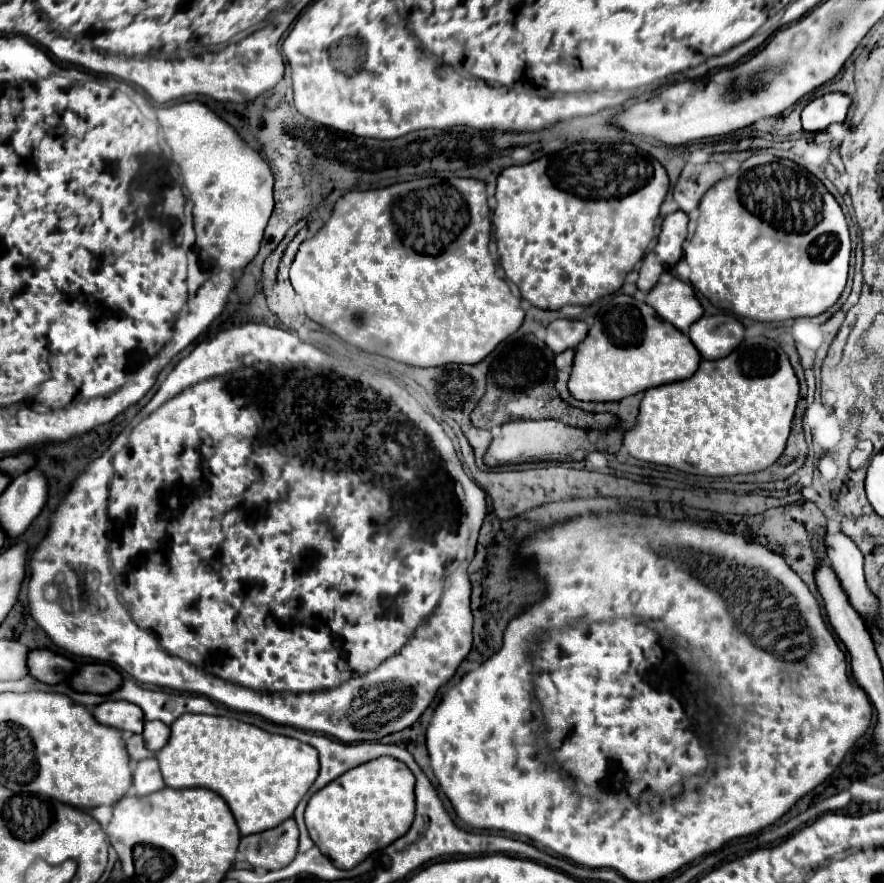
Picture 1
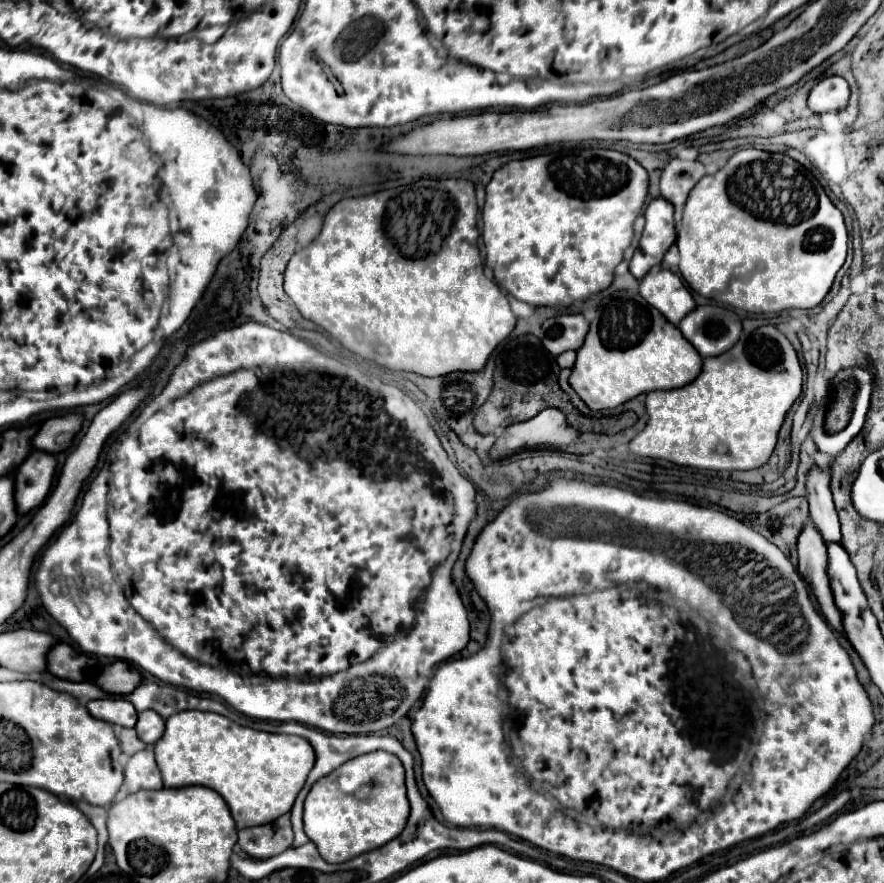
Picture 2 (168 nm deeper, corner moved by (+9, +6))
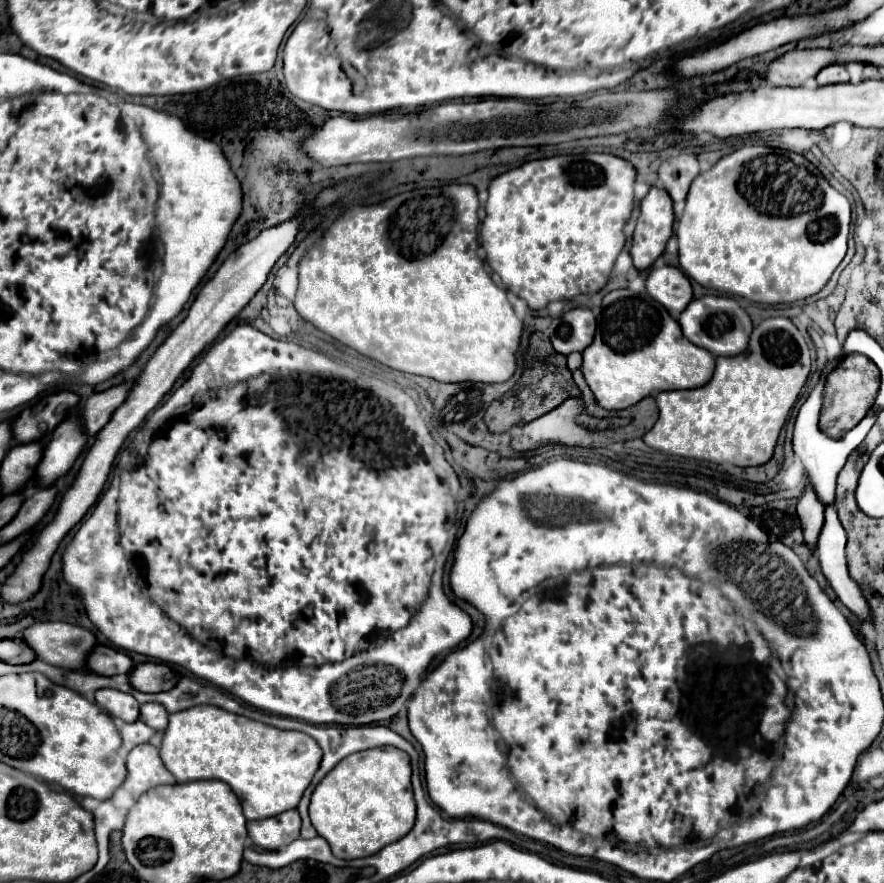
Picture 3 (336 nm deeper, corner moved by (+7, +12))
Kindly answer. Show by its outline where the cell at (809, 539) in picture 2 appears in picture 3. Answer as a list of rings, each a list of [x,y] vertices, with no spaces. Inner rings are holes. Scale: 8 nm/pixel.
[[[807,487],[807,491],[803,493],[803,497],[797,503],[797,515],[801,519],[805,543],[809,545],[811,551],[817,549],[817,539],[823,529],[823,511],[825,511],[825,507],[817,501],[817,495],[813,493],[811,487]]]

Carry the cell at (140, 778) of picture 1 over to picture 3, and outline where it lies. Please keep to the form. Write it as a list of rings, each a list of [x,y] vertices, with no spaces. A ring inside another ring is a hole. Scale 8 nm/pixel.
[[[143,743],[127,755],[127,777],[123,781],[123,789],[127,789],[135,799],[155,785],[173,783],[177,781],[161,763],[157,747]]]

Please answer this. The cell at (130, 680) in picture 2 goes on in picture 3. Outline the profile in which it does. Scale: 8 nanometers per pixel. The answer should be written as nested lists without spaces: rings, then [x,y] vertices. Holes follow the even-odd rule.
[[[139,663],[129,673],[129,683],[143,693],[157,693],[173,687],[179,681],[179,673],[161,663]]]

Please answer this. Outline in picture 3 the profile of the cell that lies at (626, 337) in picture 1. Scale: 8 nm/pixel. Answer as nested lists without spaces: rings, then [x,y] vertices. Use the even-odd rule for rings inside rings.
[[[617,289],[603,297],[601,305],[601,321],[597,325],[597,333],[593,343],[583,351],[583,377],[591,387],[597,403],[603,409],[625,409],[635,405],[647,395],[659,391],[673,391],[673,389],[691,389],[701,387],[709,381],[715,369],[715,357],[697,345],[693,345],[683,333],[679,323],[667,315],[667,309],[657,303],[647,293],[635,293],[631,289]]]

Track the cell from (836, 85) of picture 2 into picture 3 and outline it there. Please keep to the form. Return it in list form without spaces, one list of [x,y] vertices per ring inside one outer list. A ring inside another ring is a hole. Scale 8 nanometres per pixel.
[[[833,63],[823,67],[817,77],[815,77],[817,85],[837,85],[837,83],[849,83],[849,73],[845,69],[845,65]]]

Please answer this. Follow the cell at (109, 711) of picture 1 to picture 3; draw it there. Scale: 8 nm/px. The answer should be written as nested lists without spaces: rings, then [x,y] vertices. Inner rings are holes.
[[[99,689],[95,691],[95,703],[103,707],[109,715],[133,723],[139,717],[139,703],[129,693],[113,691],[113,689]]]

